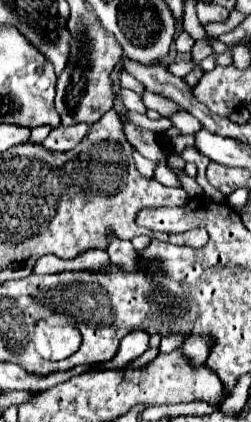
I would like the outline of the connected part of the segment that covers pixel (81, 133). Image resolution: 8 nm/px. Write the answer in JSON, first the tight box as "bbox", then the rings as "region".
{"bbox":[44,124,90,152],"region":[[[75,124],[70,128],[60,125],[48,134],[48,138],[44,140],[44,148],[52,152],[68,152],[88,134],[88,130],[90,130],[88,124]]]}

